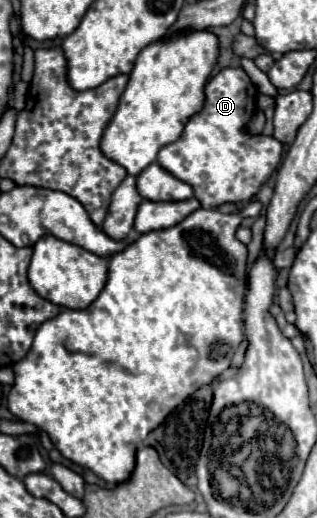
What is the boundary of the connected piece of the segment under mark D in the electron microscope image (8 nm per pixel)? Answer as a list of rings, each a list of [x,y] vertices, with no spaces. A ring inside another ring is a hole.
[[[226,67],[204,87],[204,107],[194,113],[178,141],[158,153],[158,165],[194,189],[194,197],[204,209],[214,209],[226,201],[250,201],[262,183],[268,181],[282,157],[282,143],[274,137],[246,135],[242,127],[256,113],[256,85],[242,67]]]

